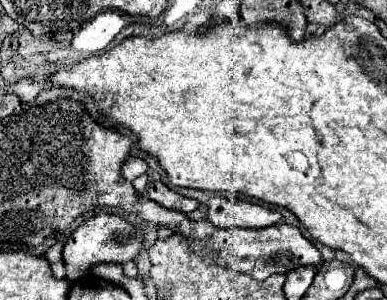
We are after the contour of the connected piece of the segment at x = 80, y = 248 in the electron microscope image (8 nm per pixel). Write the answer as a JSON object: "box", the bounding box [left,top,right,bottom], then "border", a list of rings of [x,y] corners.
{"box":[62,214,146,280],"border":[[[98,214],[90,220],[86,220],[64,244],[62,258],[66,266],[66,278],[68,280],[78,280],[82,274],[86,274],[94,264],[98,262],[118,262],[124,264],[128,260],[134,260],[140,246],[142,246],[142,236],[146,232],[132,226],[124,218],[116,214]]]}

